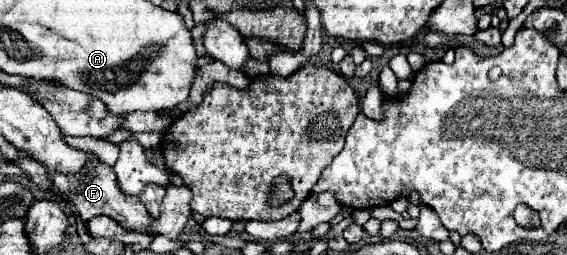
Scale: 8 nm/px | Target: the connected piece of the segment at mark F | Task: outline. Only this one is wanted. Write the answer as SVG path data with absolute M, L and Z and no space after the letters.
M91 161L89 169L83 169L83 173L77 175L63 175L63 173L51 173L51 181L55 183L55 187L67 195L67 201L71 201L79 213L81 219L89 221L93 217L99 215L107 215L111 219L115 219L119 225L123 225L125 229L133 229L139 233L147 233L153 225L153 217L147 213L147 209L143 207L143 203L137 197L123 197L123 193L119 193L117 185L115 185L115 173L113 167L105 165L103 161Z

